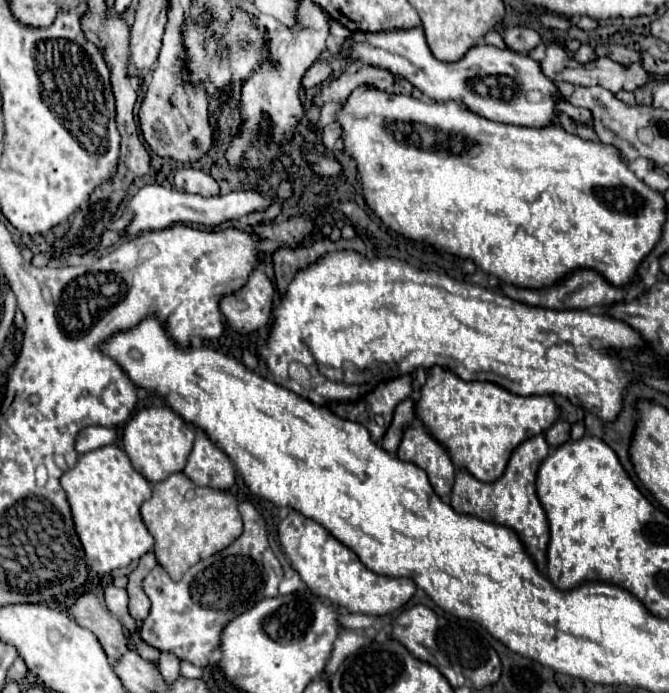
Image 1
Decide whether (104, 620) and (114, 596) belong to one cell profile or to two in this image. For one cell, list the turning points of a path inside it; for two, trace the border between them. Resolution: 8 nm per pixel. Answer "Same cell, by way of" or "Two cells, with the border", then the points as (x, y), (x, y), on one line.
Two cells, with the border (102, 598), (107, 610), (114, 614), (126, 628), (128, 639), (130, 639), (129, 648)

